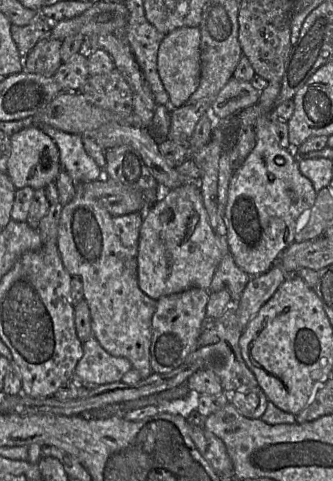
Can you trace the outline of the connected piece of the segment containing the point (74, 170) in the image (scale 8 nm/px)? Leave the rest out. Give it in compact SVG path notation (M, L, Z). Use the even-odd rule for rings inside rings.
M35 116L28 118L54 140L60 152L61 167L75 184L100 180L104 173L86 153L82 135L66 133L49 125L41 124Z

